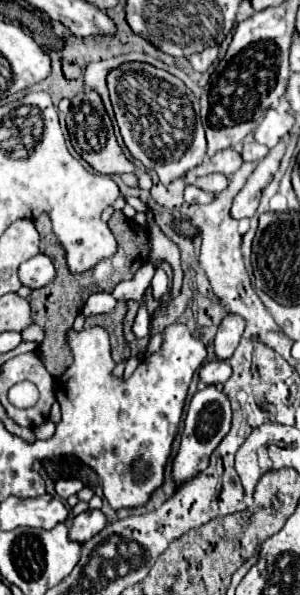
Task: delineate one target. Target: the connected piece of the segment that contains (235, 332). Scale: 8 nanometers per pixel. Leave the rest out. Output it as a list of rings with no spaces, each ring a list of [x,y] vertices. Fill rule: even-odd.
[[[227,314],[223,318],[223,322],[219,324],[215,342],[213,342],[215,344],[215,356],[219,360],[229,360],[233,356],[243,330],[245,330],[245,322],[237,314]]]

